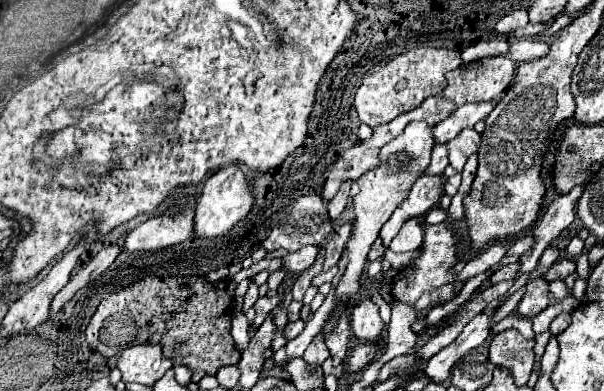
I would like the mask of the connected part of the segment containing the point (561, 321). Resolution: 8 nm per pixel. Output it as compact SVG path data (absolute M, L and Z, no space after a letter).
M561 312L553 322L551 322L551 326L549 326L549 332L551 334L559 334L561 330L565 330L567 326L569 326L569 322L571 322L571 314L569 312Z

